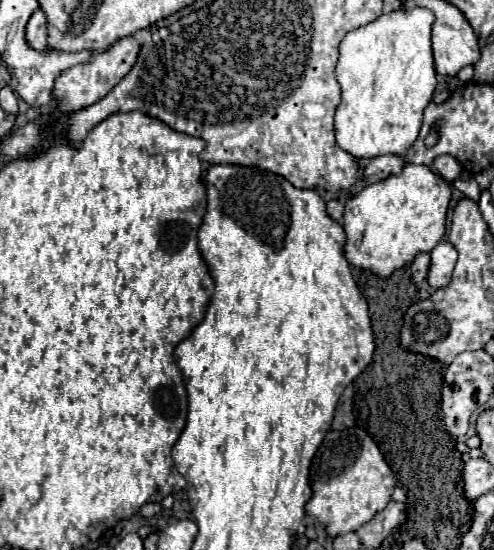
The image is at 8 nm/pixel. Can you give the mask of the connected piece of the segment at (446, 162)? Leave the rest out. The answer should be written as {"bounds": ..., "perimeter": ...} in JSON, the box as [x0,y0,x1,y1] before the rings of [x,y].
{"bounds":[432,156,460,182],"perimeter":[[[438,156],[432,164],[438,174],[442,174],[448,182],[454,182],[460,174],[460,164],[452,156]]]}

